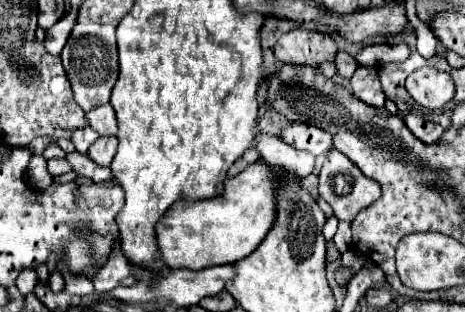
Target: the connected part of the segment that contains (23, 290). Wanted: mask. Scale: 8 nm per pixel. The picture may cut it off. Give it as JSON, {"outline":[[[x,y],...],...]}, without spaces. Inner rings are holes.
{"outline":[[[24,270],[24,272],[20,272],[20,278],[16,278],[16,286],[18,286],[20,294],[24,294],[24,296],[34,292],[36,284],[38,284],[38,276],[32,270]]]}

